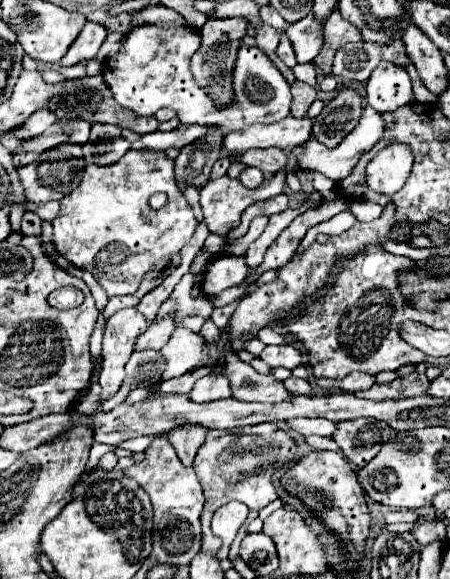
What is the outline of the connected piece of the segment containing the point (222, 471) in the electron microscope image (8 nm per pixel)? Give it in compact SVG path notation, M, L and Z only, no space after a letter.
M255 425L251 427L243 427L243 429L227 429L227 431L209 431L205 437L205 443L199 447L193 469L199 477L199 483L203 485L203 495L205 495L205 507L203 507L203 517L201 517L201 525L203 525L203 551L205 553L217 553L217 549L221 547L221 539L215 537L211 533L211 517L213 513L237 499L241 503L245 503L249 507L249 515L246 521L239 529L235 540L232 542L229 551L229 561L235 561L239 557L241 542L248 534L248 524L257 518L259 511L269 505L271 501L277 499L275 495L275 487L273 487L273 473L281 469L281 465L275 467L265 467L263 461L287 461L291 463L297 455L297 445L293 439L287 437L285 431L281 431L279 427L263 433L263 427L259 427L259 433L255 435Z

